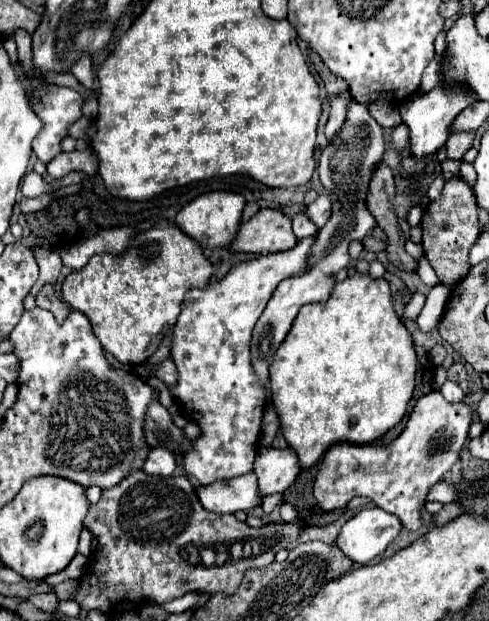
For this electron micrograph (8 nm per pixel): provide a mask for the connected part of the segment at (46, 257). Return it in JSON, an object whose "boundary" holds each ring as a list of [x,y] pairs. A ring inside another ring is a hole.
{"boundary":[[[36,248],[34,254],[36,254],[36,262],[40,266],[40,278],[36,280],[32,294],[36,294],[44,284],[50,284],[56,288],[56,280],[60,276],[60,268],[62,268],[60,254],[52,248]]]}

